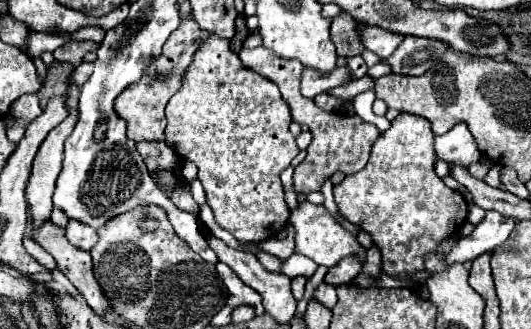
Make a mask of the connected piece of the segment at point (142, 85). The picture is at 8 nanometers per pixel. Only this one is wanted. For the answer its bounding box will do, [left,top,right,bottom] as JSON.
[115,16,207,142]

